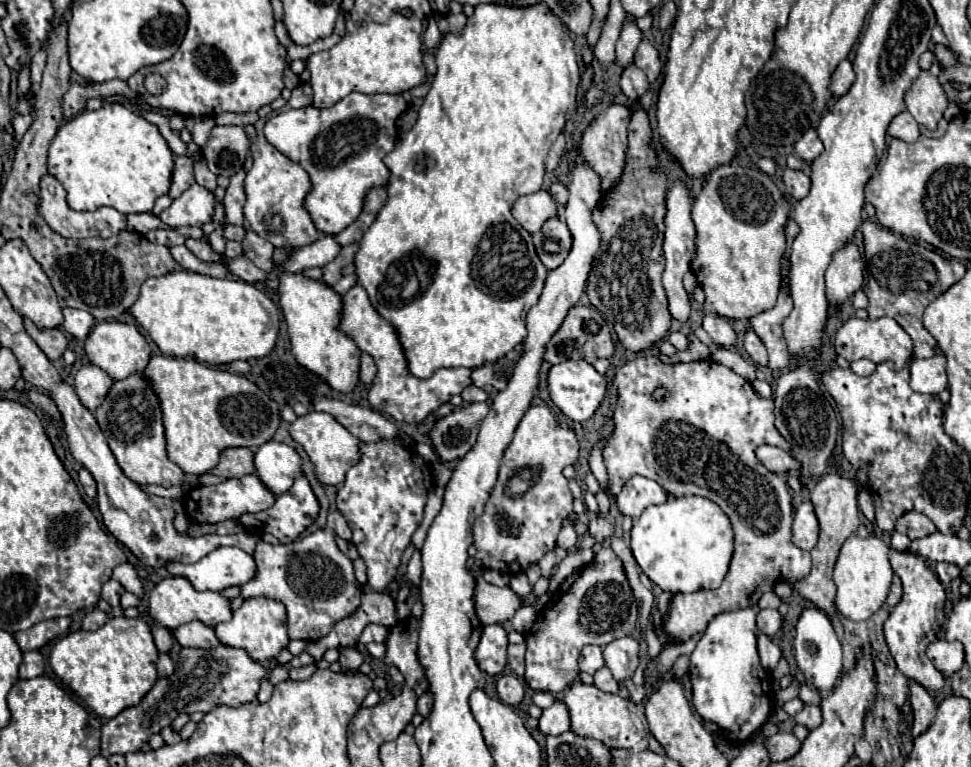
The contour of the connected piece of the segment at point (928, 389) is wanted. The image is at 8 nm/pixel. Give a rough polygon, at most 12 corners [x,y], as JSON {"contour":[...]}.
{"contour":[[946,357],[912,359],[910,387],[938,395],[948,387]]}

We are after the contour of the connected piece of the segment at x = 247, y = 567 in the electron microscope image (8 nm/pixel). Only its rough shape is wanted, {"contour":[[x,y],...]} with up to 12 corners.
{"contour":[[218,547],[192,565],[172,561],[170,575],[188,577],[198,591],[248,583],[252,555]]}

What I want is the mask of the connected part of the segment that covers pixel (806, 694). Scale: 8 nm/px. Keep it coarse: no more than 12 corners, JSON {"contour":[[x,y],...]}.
{"contour":[[802,685],[798,697],[804,703],[818,705],[818,691]]}

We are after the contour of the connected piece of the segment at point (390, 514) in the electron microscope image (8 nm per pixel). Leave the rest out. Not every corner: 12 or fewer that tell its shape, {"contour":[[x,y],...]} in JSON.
{"contour":[[400,439],[362,443],[336,505],[382,593],[434,475]]}

